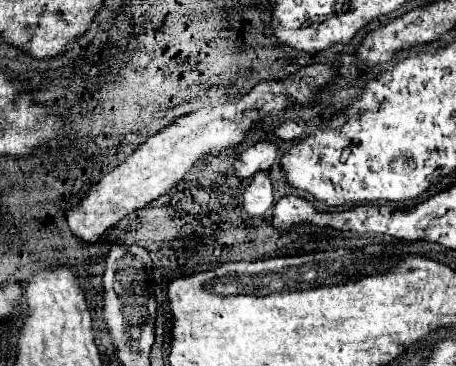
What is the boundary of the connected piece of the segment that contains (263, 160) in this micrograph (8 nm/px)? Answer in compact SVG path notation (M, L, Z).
M261 140L249 146L237 160L235 160L235 174L243 178L251 178L259 170L269 170L277 154L277 144Z

